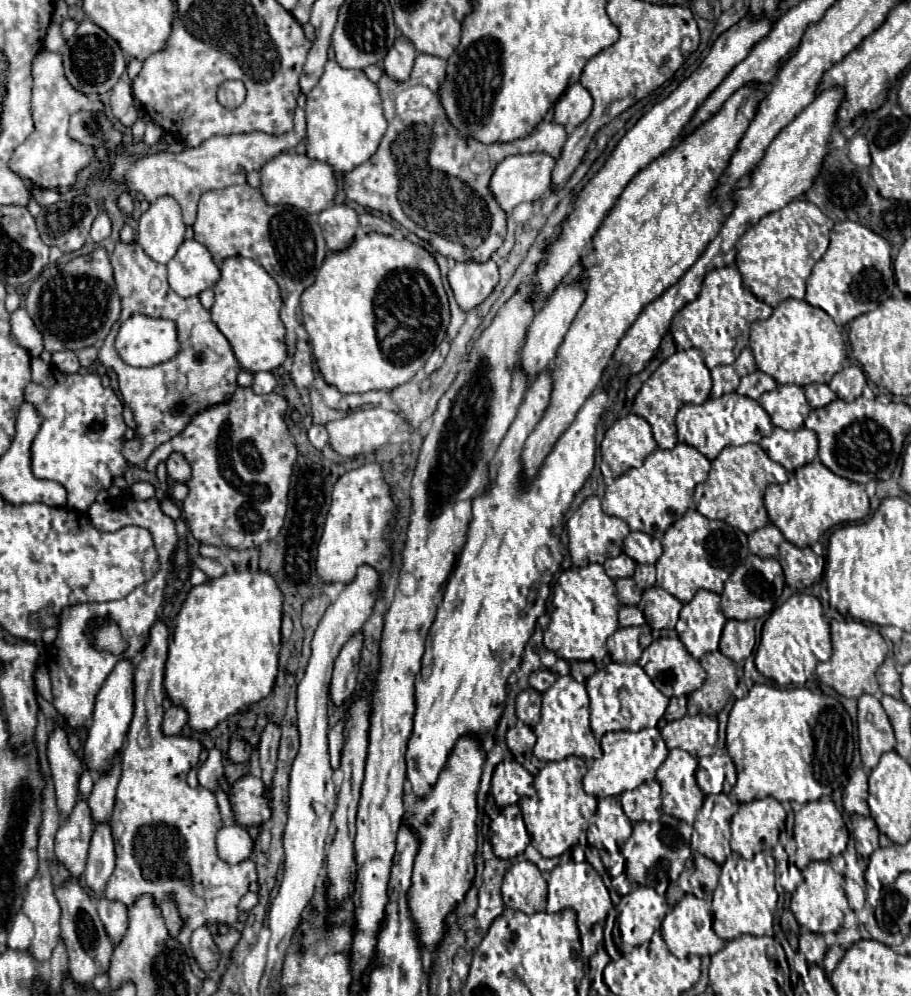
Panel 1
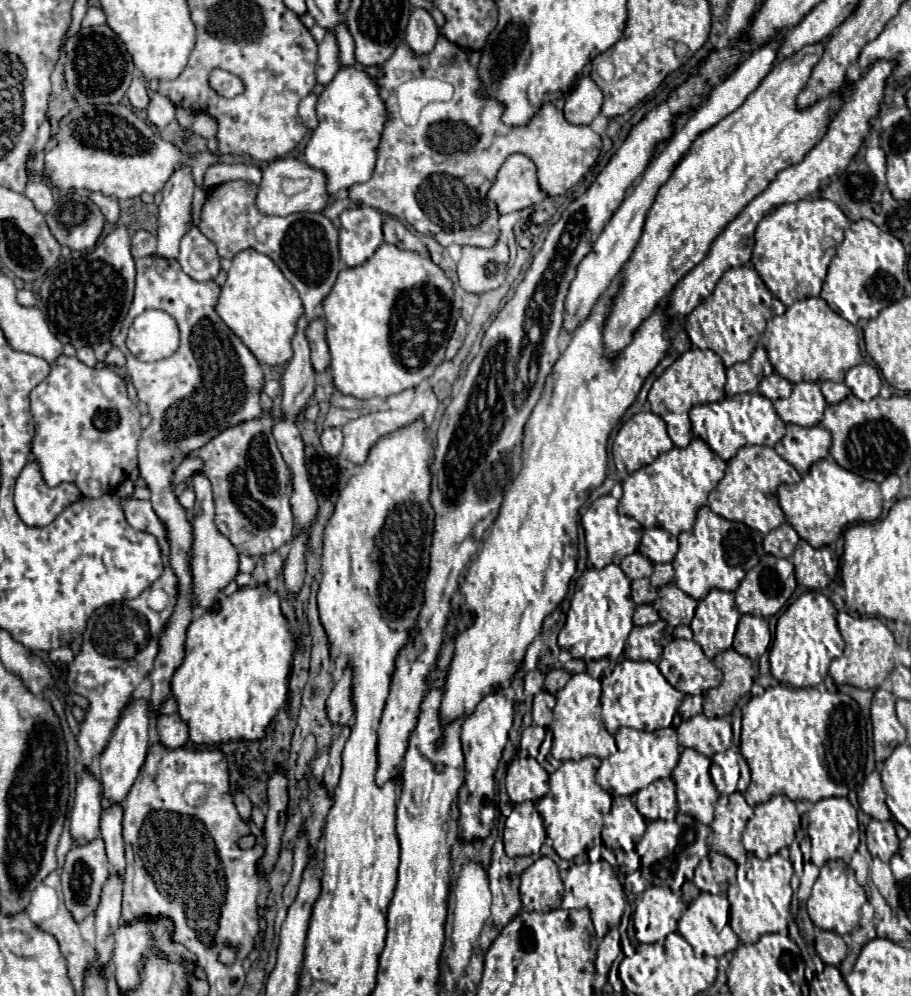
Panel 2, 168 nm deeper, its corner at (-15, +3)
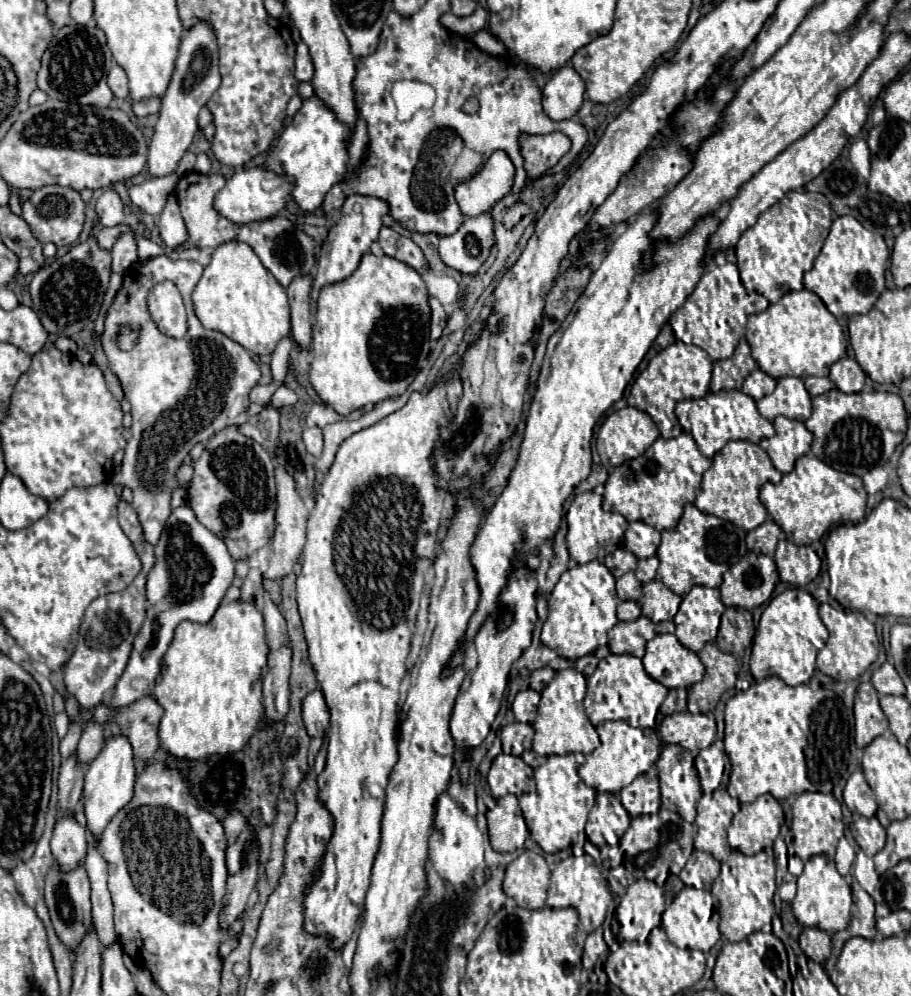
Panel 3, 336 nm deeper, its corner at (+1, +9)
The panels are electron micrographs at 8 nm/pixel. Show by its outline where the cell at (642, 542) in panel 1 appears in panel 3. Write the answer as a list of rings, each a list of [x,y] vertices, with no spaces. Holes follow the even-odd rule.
[[[634,521],[626,529],[624,545],[638,559],[640,557],[652,557],[652,555],[656,555],[658,545],[660,545],[660,531],[656,531],[654,527],[650,527],[642,521]]]

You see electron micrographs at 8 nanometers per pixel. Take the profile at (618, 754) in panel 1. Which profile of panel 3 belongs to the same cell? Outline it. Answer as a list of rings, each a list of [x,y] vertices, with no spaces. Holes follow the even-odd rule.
[[[606,721],[596,727],[602,745],[586,755],[584,765],[580,765],[578,773],[582,781],[596,789],[618,793],[622,787],[630,785],[640,773],[646,773],[660,756],[660,738],[655,729],[634,729],[624,721]]]

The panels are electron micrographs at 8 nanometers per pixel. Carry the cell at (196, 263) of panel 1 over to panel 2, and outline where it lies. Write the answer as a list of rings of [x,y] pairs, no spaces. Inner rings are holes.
[[[194,225],[186,231],[186,235],[180,241],[178,261],[182,265],[182,271],[188,273],[196,281],[214,279],[220,271],[214,243],[208,241]]]

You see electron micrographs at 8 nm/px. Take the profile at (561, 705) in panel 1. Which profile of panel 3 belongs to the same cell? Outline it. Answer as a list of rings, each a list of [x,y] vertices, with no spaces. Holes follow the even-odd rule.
[[[576,669],[558,671],[556,677],[544,687],[542,699],[538,705],[538,717],[532,723],[535,732],[532,749],[538,755],[548,757],[548,755],[566,755],[576,751],[588,755],[600,745],[598,733],[584,713],[584,705],[582,705],[584,693],[586,693],[586,679]]]

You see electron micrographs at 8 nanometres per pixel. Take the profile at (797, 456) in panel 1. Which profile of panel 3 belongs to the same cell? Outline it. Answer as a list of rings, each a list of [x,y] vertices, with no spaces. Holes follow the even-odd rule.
[[[776,417],[774,419],[774,437],[762,439],[760,447],[770,455],[774,467],[780,473],[790,473],[798,457],[806,455],[812,445],[812,433],[802,421]]]

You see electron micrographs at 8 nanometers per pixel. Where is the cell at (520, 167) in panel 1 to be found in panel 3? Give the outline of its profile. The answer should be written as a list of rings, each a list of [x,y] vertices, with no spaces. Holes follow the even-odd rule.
[[[494,151],[484,167],[456,187],[456,201],[466,217],[488,213],[494,203],[512,191],[514,165],[504,151]]]

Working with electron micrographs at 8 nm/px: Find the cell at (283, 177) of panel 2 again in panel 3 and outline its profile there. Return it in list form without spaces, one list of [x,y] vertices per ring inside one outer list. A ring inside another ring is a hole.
[[[250,167],[234,173],[226,181],[226,187],[214,199],[214,207],[220,215],[224,215],[234,223],[250,223],[274,217],[290,201],[292,201],[292,177],[272,173],[270,169],[264,167]]]

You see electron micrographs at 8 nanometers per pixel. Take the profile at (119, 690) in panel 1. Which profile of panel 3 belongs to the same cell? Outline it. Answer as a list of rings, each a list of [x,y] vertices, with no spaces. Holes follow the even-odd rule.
[[[124,733],[108,735],[102,751],[86,767],[84,813],[92,839],[100,839],[100,833],[106,829],[108,821],[118,813],[118,809],[122,809],[132,799],[134,775],[136,775],[134,753],[132,753],[132,745],[128,745],[128,737],[124,737]]]

